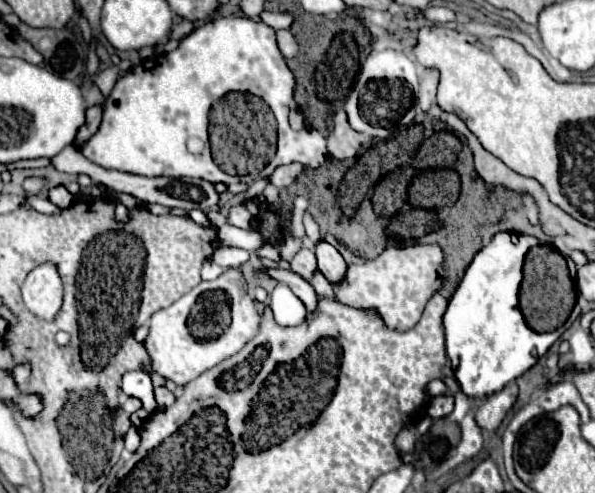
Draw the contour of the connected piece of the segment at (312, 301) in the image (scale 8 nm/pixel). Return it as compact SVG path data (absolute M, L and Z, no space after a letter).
M271 267L271 269L265 269L265 271L261 271L261 273L265 273L267 277L275 279L275 281L279 281L279 283L289 285L291 291L305 303L305 307L307 307L309 311L313 311L313 309L317 307L317 293L315 293L315 289L313 289L313 287L309 285L309 281L305 281L301 275L297 275L297 273L289 271L289 269L279 269L279 267Z

